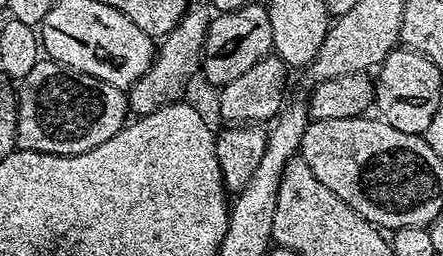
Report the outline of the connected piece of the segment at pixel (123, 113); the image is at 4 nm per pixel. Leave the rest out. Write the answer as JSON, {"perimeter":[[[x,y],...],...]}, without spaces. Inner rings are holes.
{"perimeter":[[[38,59],[31,67],[31,71],[20,78],[16,94],[18,142],[25,147],[42,145],[46,150],[55,153],[72,155],[94,149],[96,145],[111,139],[111,135],[124,129],[130,116],[129,99],[122,86],[113,85],[110,81],[104,81],[90,73],[83,73],[79,69],[62,67],[52,59]]]}

